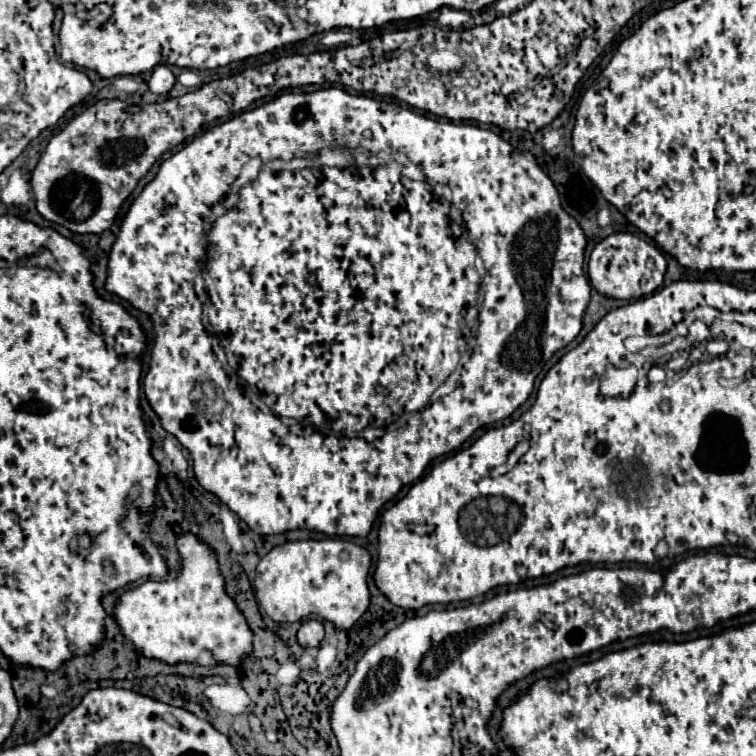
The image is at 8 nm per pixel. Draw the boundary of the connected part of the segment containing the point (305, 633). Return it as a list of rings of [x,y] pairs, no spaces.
[[[317,619],[305,621],[297,633],[297,641],[303,647],[317,647],[323,641],[323,637],[325,637],[325,629],[323,629],[323,623]]]

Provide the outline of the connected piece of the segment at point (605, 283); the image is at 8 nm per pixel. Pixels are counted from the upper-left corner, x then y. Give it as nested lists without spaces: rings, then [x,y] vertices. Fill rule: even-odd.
[[[631,233],[609,235],[593,249],[589,257],[591,285],[599,293],[615,297],[615,299],[639,299],[639,297],[655,293],[663,283],[665,271],[667,271],[667,261],[663,253],[655,245]]]

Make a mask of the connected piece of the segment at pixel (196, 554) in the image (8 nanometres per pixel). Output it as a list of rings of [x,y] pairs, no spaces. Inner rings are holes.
[[[179,533],[177,537],[179,549],[179,577],[167,581],[145,581],[135,589],[129,589],[121,595],[115,605],[115,621],[121,629],[121,635],[129,645],[133,645],[135,653],[147,659],[157,659],[167,665],[177,663],[199,663],[199,655],[209,651],[215,659],[215,665],[231,665],[243,671],[245,657],[251,655],[253,649],[253,631],[247,625],[245,615],[237,607],[235,599],[225,591],[225,577],[219,569],[217,553],[205,541],[195,537],[193,533]]]

